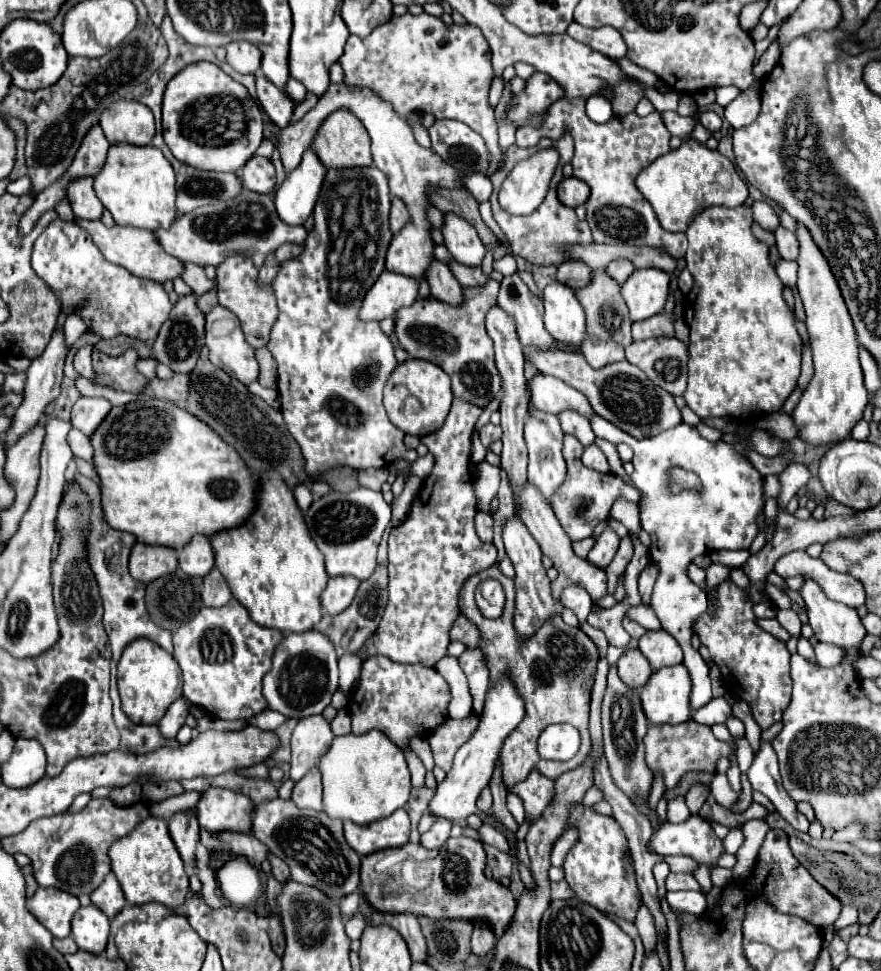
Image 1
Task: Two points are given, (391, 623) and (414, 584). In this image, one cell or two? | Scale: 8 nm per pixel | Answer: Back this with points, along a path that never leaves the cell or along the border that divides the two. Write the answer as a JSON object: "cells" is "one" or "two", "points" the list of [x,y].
{"cells":"one","points":[[391,622],[405,618],[418,591]]}

